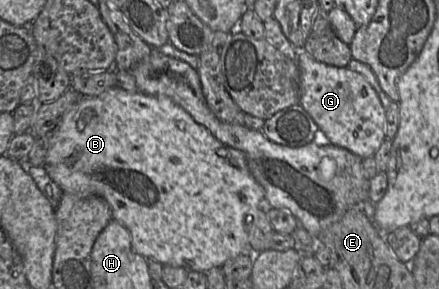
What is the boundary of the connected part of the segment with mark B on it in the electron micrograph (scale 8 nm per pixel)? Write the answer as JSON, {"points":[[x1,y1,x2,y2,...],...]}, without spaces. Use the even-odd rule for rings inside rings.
{"points":[[111,87,98,96,83,96,62,116,59,124,50,133,49,148,43,167,51,179,64,193,82,198,95,195,105,199,111,207,112,219,129,230,132,249,137,254,146,259,154,259,163,265,180,266,189,271,205,273,213,267,222,267,227,260,250,251,245,218,251,209,265,205,263,188,252,176,242,152,220,142,171,98,164,95,147,95,142,92,130,93,119,87]]}

